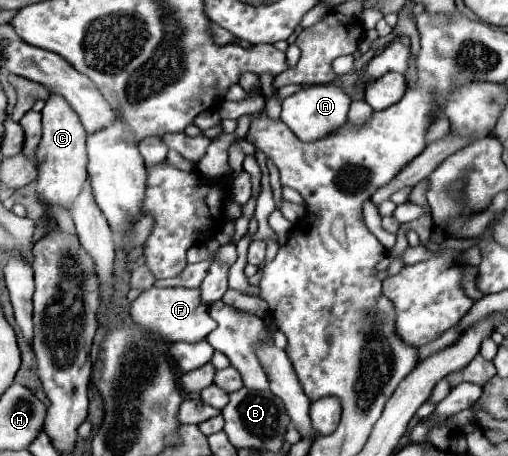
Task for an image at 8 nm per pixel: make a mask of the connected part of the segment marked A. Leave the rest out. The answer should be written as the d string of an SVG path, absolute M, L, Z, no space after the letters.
M336 84L306 86L306 88L298 90L296 94L284 98L280 118L300 140L312 142L312 140L328 134L328 130L336 130L336 126L342 126L346 122L350 102L352 102L352 98Z

